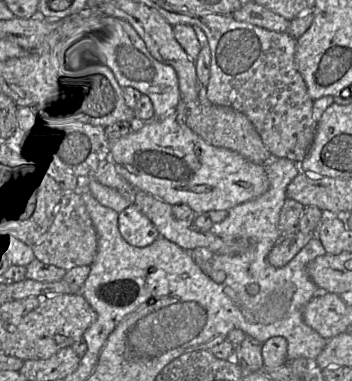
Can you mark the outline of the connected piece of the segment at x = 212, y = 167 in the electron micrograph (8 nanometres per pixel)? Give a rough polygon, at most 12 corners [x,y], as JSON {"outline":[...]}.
{"outline":[[182,102],[106,145],[138,191],[196,215],[266,192],[265,165],[208,144]]}

